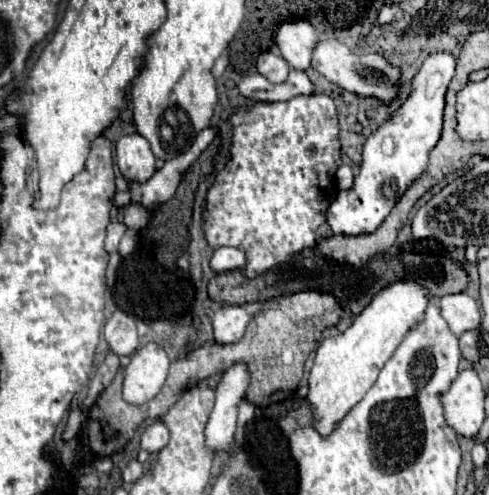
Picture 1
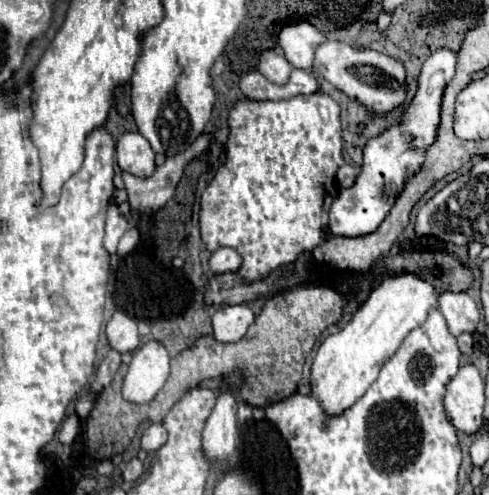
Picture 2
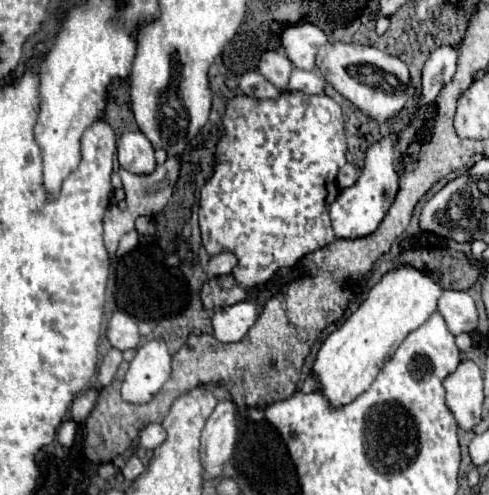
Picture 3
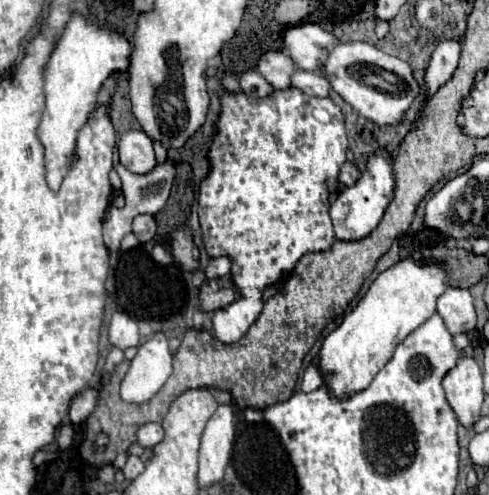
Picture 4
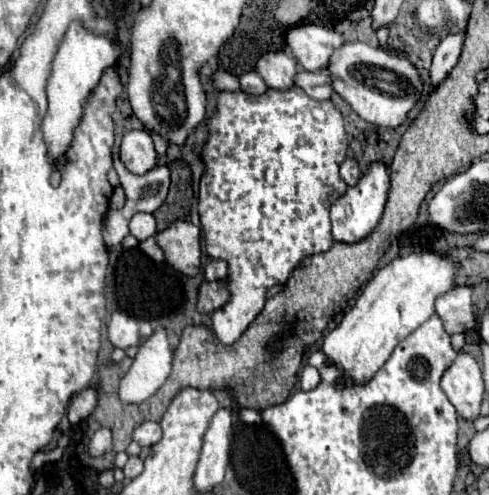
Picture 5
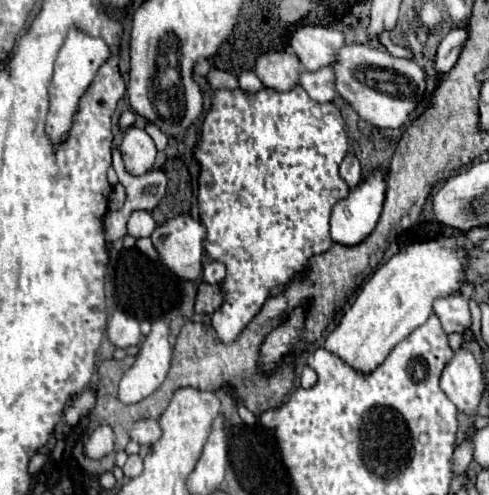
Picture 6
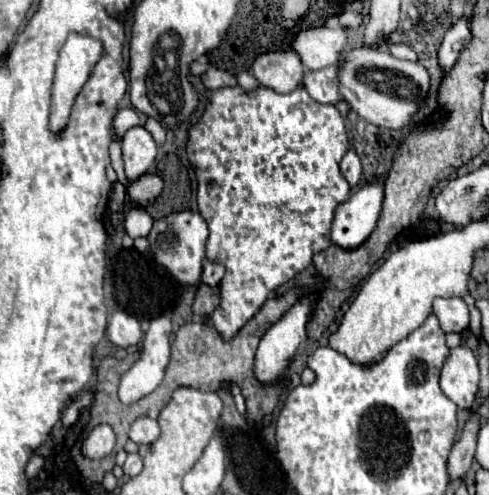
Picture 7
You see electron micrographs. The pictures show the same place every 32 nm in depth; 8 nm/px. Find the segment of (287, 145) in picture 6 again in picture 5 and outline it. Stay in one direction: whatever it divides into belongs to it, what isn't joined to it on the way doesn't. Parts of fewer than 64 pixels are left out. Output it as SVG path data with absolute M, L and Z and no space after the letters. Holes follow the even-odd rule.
M288 88L288 90L268 90L264 96L248 96L244 92L220 92L218 94L218 110L216 114L208 120L210 136L206 142L206 148L202 152L202 158L206 162L206 172L200 180L200 198L198 198L198 214L200 214L200 224L204 226L204 244L206 252L210 258L222 258L228 262L228 288L230 288L230 302L216 310L212 314L212 328L216 338L222 344L234 344L246 328L254 322L254 318L262 312L264 308L264 296L266 290L274 284L284 284L290 276L290 272L296 268L296 264L310 254L326 252L332 244L332 224L330 224L330 206L346 192L346 184L338 176L340 164L346 160L348 152L348 140L346 140L346 130L344 130L344 118L340 110L332 104L332 100L314 100L310 98L302 88Z

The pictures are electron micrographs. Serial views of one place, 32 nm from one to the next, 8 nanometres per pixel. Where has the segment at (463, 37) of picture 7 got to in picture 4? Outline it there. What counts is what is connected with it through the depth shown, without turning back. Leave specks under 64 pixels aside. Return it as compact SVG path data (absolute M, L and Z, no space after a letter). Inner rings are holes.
M446 40L436 46L424 72L428 98L432 98L440 90L440 86L444 86L452 78L458 64L458 56L460 56L460 40Z

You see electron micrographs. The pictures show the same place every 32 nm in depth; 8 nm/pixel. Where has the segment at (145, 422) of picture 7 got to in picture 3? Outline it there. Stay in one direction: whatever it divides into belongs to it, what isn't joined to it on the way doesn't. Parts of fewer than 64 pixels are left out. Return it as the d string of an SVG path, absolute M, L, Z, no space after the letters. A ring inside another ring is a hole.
M148 424L140 434L140 446L146 450L158 448L164 440L166 440L166 432L164 432L162 424Z

